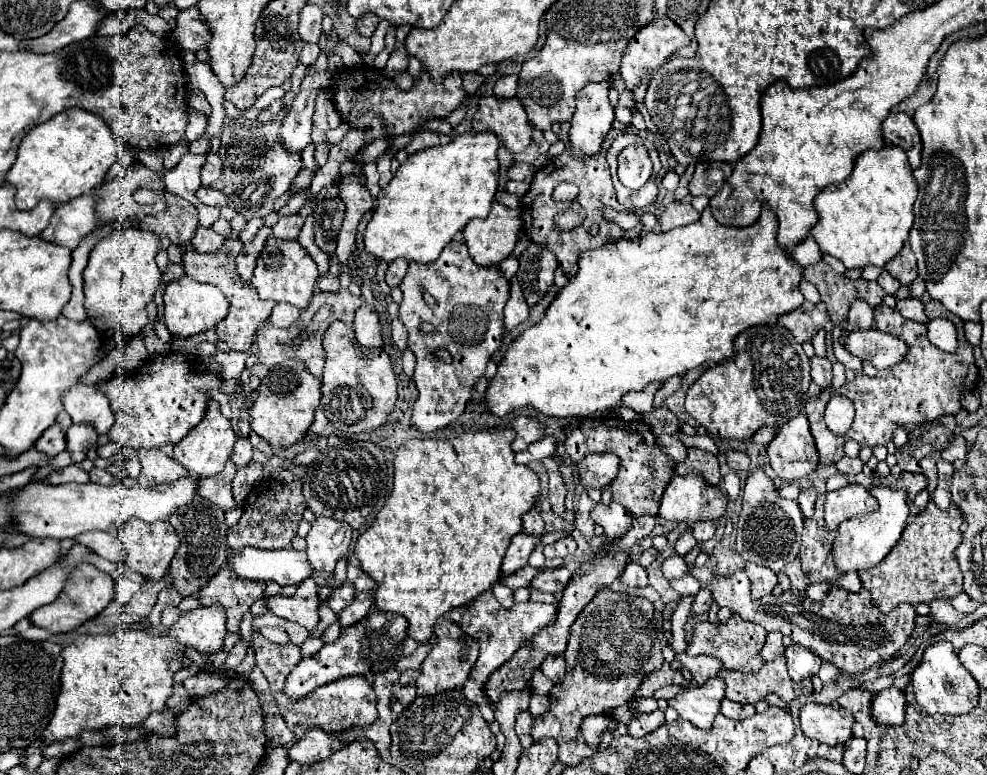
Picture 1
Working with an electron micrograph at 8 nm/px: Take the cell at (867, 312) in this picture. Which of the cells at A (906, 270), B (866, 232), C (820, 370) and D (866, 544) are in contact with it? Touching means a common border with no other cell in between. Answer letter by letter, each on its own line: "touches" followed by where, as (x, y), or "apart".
A: apart
B: apart
C: apart
D: apart

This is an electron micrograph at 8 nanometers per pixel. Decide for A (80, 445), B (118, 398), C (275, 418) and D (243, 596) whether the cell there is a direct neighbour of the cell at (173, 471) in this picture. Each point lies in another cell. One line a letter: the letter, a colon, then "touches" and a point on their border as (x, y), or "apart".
A: apart
B: touches (146, 448)
C: apart
D: apart

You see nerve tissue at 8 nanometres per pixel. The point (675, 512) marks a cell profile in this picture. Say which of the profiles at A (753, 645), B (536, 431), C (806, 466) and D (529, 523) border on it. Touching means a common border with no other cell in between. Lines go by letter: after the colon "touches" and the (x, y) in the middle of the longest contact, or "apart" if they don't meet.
A: apart
B: apart
C: apart
D: apart

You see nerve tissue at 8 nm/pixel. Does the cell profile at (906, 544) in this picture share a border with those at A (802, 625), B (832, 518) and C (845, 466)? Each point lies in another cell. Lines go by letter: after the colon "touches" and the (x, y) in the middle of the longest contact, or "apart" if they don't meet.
A: touches (877, 607)
B: apart
C: apart

